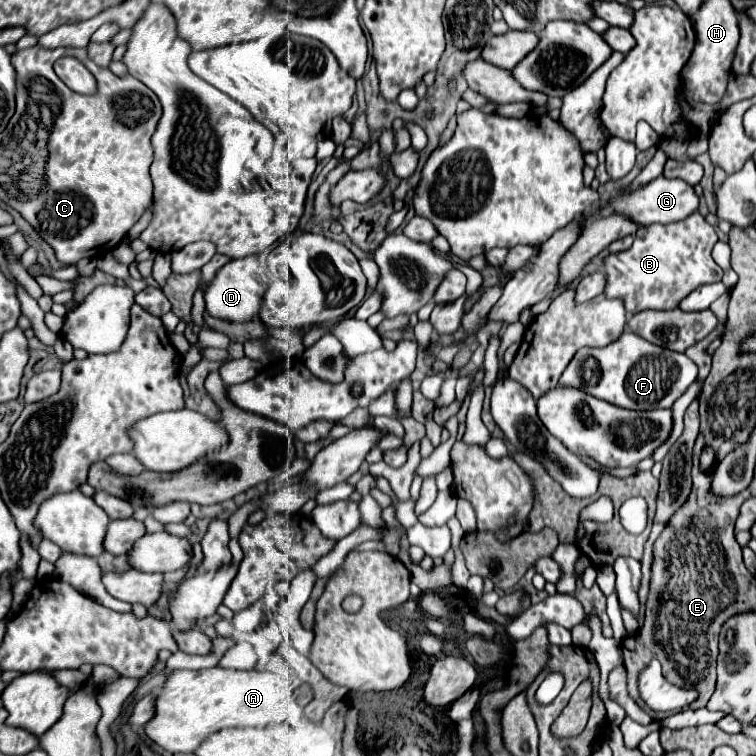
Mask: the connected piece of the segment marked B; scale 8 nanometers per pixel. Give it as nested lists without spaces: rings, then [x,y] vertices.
[[[694,212],[692,216],[688,216],[682,222],[674,222],[674,224],[666,224],[666,226],[662,226],[662,224],[640,226],[640,230],[636,232],[634,244],[628,250],[618,252],[618,254],[608,254],[604,258],[604,272],[606,272],[604,294],[608,298],[620,298],[626,306],[626,312],[630,312],[630,314],[650,310],[650,308],[654,308],[654,310],[678,308],[678,302],[682,302],[698,286],[722,280],[724,270],[710,256],[716,240],[718,240],[718,236],[716,236],[714,228],[704,220],[704,216],[700,212]]]

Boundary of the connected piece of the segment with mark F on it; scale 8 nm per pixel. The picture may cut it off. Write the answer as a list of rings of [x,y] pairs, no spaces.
[[[624,332],[618,340],[604,348],[580,348],[560,376],[558,386],[584,390],[594,398],[606,400],[620,408],[654,410],[672,408],[672,404],[686,392],[696,376],[698,366],[686,354],[664,350],[646,342],[634,332]]]

